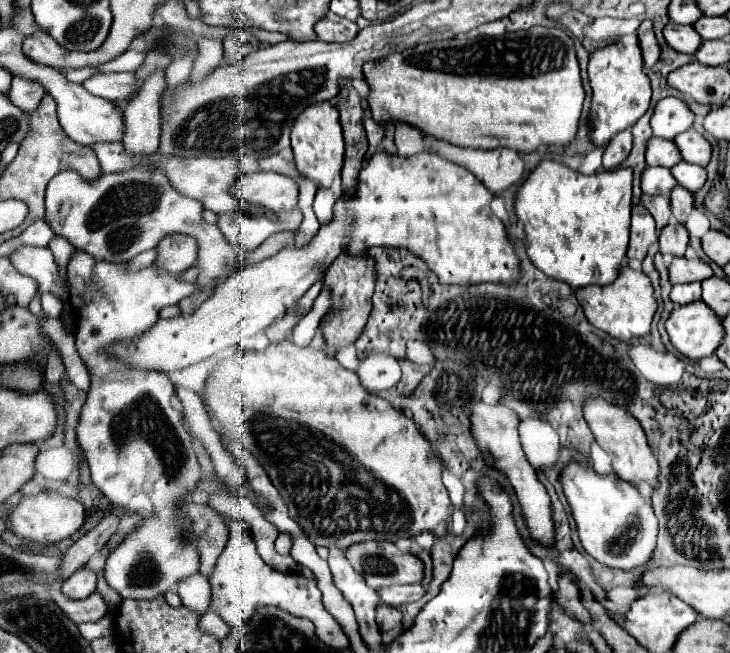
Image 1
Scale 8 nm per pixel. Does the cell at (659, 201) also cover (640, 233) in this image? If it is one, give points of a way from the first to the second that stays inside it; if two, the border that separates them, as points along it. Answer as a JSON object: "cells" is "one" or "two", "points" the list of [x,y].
{"cells":"two","points":[[642,203],[655,219],[656,227],[660,231]]}

